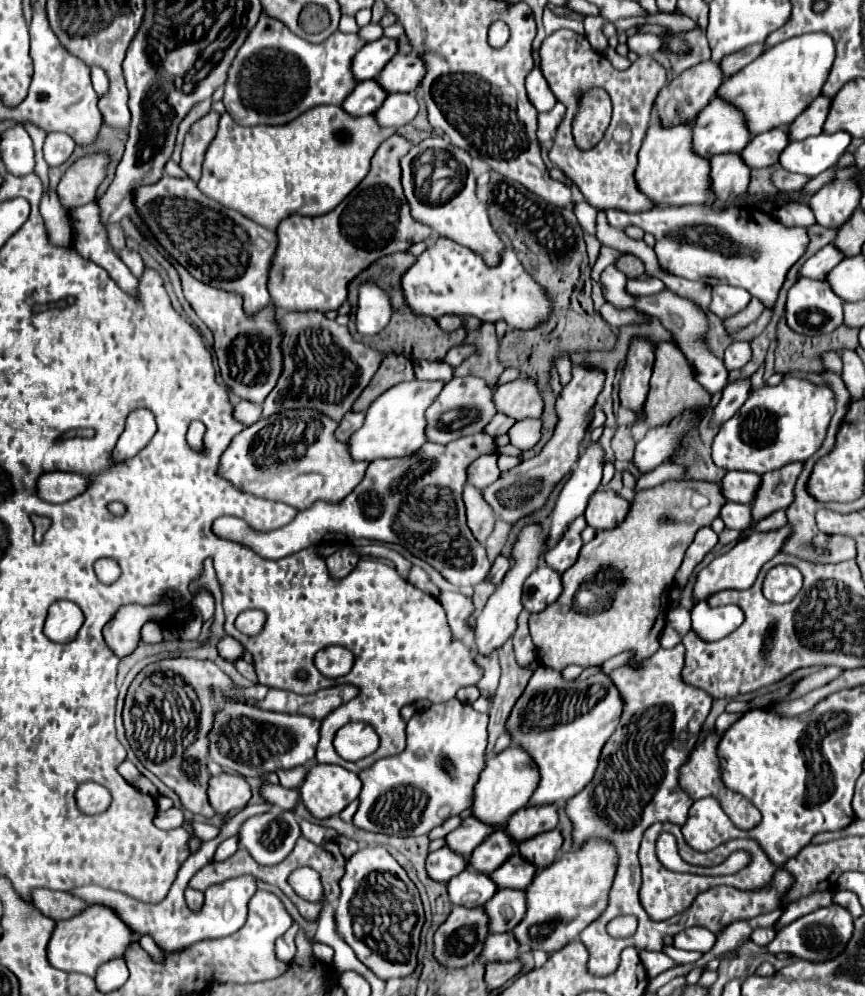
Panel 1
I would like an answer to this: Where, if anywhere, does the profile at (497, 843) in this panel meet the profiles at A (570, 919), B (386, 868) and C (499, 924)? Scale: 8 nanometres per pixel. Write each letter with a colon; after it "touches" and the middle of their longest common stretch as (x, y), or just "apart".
A: apart
B: apart
C: apart

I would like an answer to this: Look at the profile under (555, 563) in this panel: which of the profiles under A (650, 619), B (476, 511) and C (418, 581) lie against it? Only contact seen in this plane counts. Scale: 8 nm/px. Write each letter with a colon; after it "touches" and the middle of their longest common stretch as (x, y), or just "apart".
A: touches (574, 562)
B: apart
C: apart

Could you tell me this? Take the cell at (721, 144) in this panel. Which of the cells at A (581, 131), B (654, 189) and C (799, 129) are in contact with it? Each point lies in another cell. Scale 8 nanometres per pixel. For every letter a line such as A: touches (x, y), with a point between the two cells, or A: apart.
A: apart
B: touches (692, 143)
C: apart

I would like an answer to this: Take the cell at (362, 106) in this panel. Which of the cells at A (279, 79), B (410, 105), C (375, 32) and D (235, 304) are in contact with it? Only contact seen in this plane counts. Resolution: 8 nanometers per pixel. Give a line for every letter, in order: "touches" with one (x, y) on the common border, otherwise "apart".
A: touches (348, 94)
B: touches (381, 103)
C: apart
D: apart

